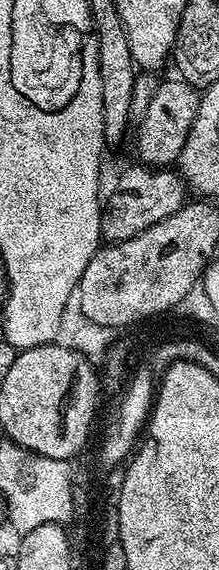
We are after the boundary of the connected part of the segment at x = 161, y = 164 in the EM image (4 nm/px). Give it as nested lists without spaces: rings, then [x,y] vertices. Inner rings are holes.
[[[172,77],[158,84],[148,107],[141,113],[140,119],[143,120],[135,135],[140,164],[154,169],[167,169],[178,164],[181,149],[185,149],[185,141],[189,137],[189,129],[197,117],[200,98],[200,92],[190,87],[184,79]]]

